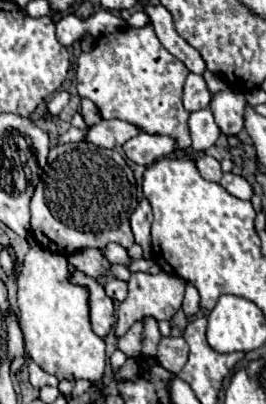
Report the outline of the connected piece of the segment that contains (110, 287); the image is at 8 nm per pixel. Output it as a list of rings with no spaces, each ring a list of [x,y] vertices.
[[[109,279],[103,283],[103,289],[105,293],[115,299],[115,301],[123,301],[127,297],[127,283],[125,281],[119,281],[119,279]]]

